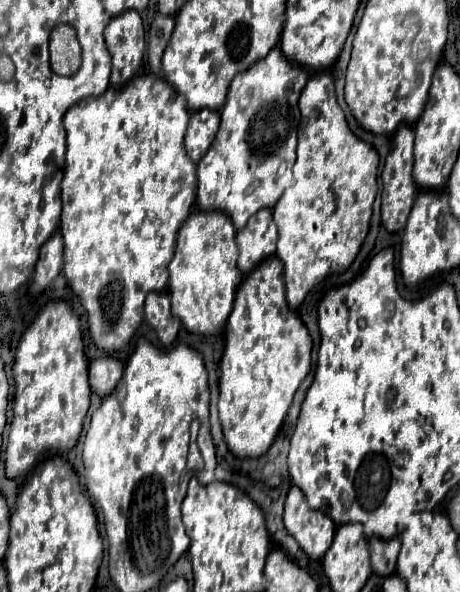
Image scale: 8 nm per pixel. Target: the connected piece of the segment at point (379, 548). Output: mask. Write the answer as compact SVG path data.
M372 537L368 543L370 543L370 557L372 557L372 571L378 575L392 575L396 571L396 559L402 545L400 537L394 539Z

